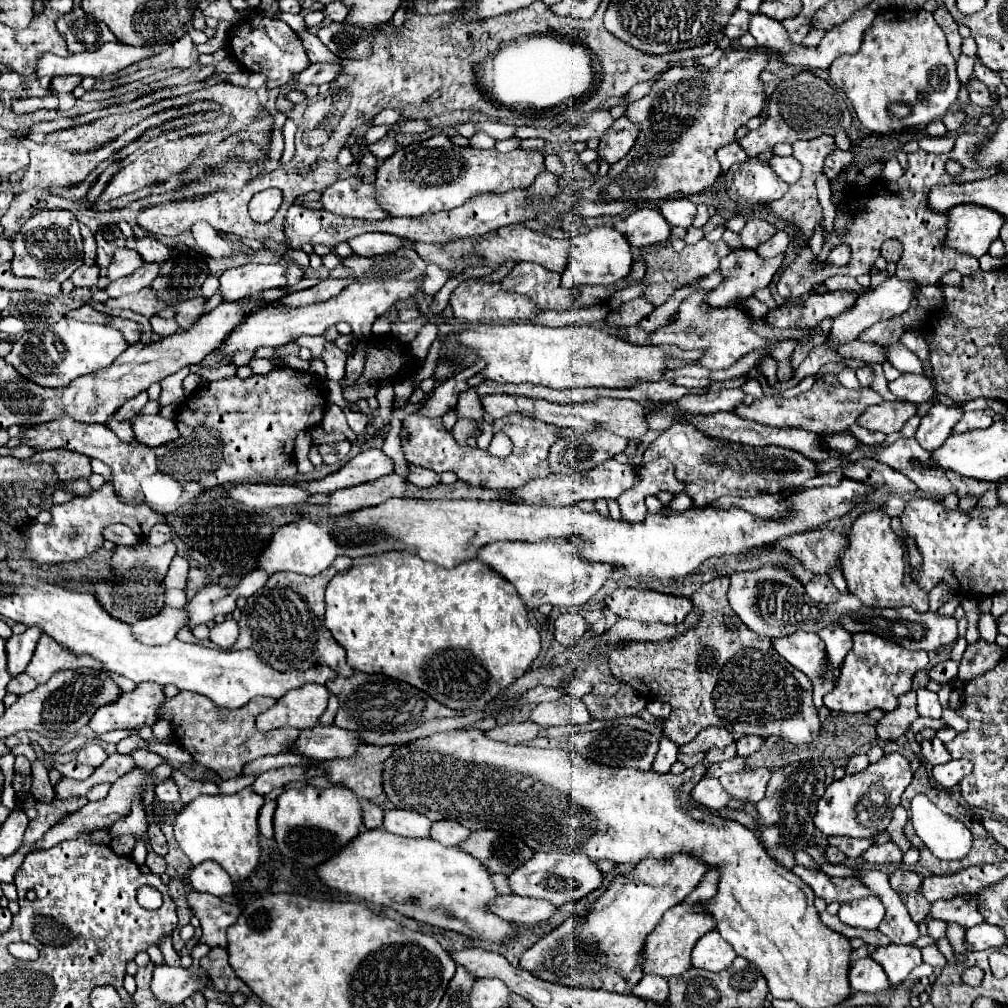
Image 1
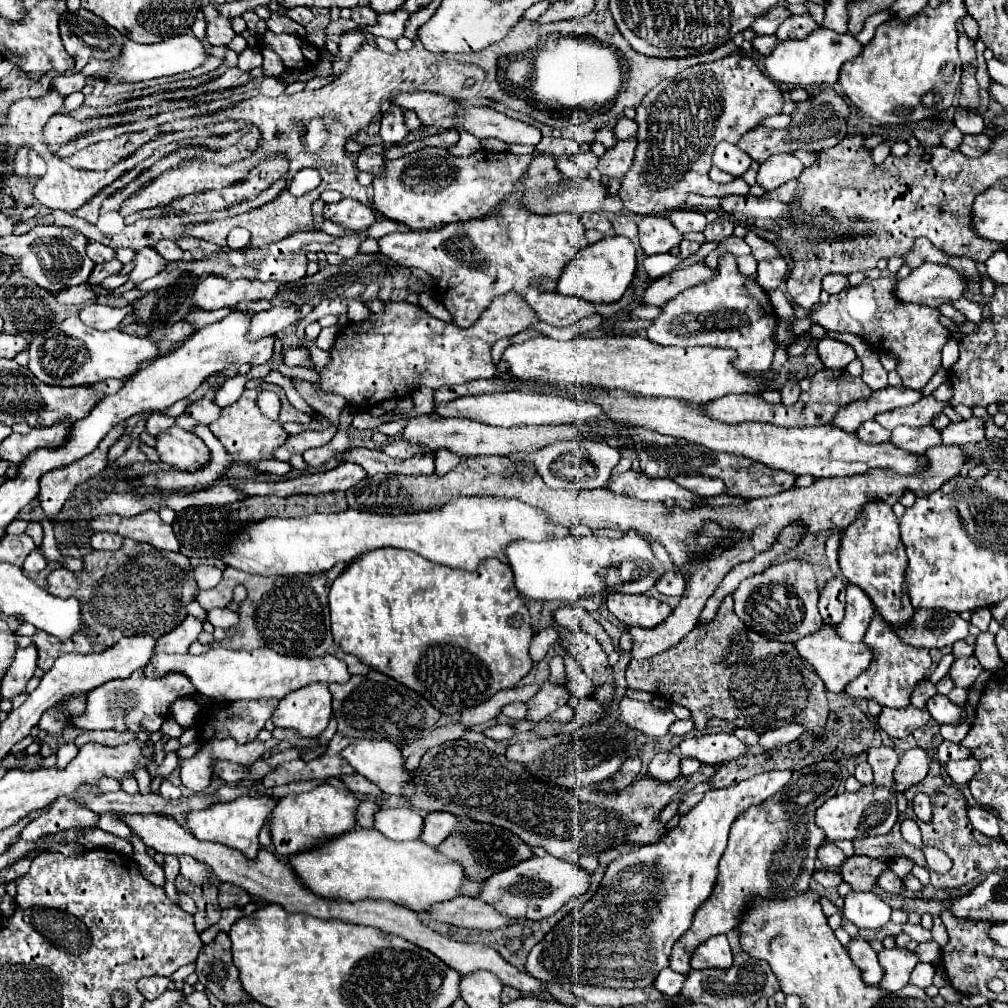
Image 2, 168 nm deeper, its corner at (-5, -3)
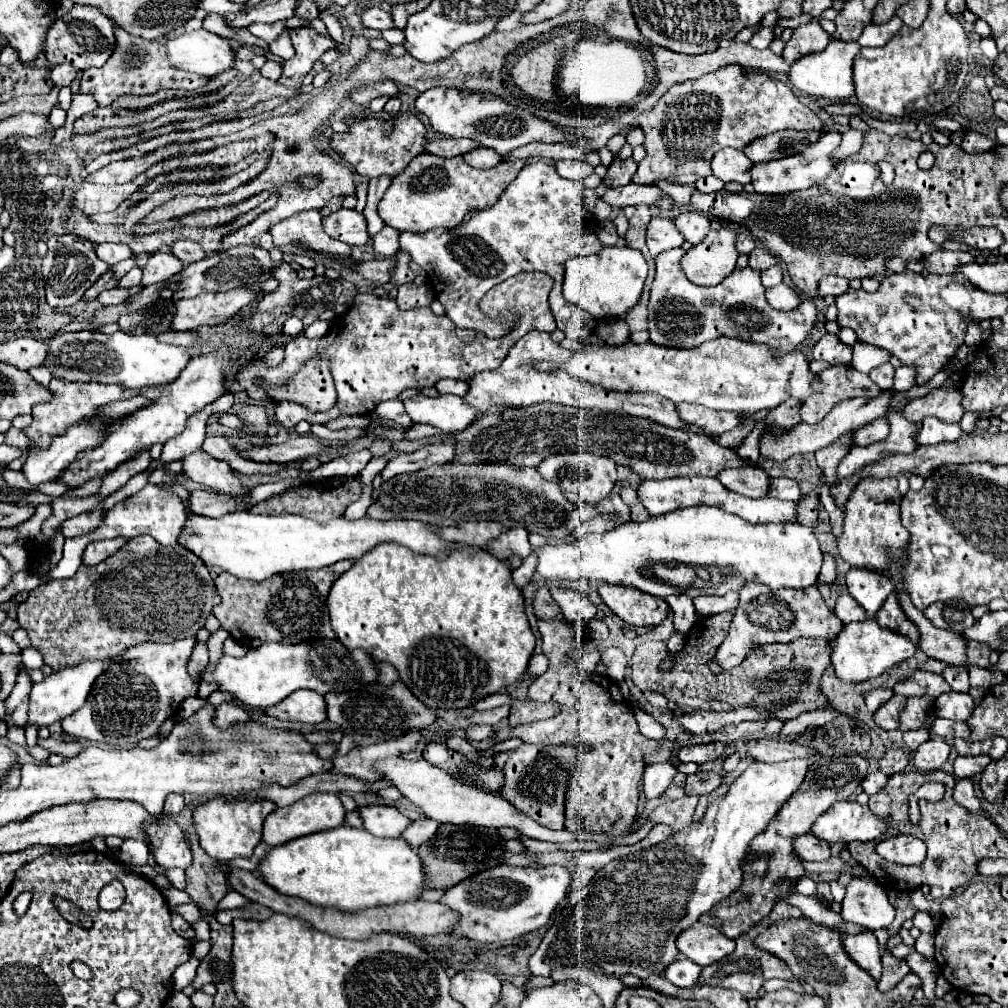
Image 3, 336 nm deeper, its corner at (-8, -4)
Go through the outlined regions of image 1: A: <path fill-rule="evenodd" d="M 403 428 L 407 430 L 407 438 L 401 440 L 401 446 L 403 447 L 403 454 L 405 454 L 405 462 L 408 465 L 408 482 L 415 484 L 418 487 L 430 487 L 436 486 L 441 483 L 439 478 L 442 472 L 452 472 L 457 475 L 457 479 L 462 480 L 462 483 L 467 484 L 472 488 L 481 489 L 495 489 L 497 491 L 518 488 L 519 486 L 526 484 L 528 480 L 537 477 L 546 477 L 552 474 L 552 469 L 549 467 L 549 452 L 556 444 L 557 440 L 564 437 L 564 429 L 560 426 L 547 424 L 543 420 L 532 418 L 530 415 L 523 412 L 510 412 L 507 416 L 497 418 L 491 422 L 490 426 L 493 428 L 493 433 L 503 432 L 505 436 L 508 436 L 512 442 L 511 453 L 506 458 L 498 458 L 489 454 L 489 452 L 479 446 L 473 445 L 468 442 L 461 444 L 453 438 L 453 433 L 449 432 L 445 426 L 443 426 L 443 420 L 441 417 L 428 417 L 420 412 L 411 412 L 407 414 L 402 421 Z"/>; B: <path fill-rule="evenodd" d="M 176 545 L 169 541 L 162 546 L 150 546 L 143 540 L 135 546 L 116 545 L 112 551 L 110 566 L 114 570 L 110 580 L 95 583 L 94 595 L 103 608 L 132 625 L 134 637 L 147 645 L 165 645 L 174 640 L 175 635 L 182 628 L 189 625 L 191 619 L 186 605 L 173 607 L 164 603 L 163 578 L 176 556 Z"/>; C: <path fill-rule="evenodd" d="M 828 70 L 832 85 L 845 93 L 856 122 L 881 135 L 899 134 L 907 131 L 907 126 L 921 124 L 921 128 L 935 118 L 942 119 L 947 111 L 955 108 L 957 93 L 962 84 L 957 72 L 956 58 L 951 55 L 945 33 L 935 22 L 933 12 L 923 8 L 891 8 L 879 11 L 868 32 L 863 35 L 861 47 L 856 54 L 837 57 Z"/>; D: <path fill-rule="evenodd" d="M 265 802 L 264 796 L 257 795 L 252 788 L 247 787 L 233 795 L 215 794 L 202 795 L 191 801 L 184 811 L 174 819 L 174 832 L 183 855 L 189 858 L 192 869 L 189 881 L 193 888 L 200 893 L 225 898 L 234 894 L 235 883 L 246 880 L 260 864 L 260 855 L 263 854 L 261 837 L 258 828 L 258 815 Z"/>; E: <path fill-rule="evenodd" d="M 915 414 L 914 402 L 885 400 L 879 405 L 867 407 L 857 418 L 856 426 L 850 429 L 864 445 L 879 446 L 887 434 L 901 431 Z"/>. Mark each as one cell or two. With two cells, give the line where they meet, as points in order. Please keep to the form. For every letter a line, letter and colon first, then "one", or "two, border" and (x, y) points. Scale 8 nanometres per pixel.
A: two, border (408, 465), (426, 467), (439, 474)
B: two, border (164, 603), (157, 612), (139, 619), (132, 625)
C: one
D: two, border (192, 867), (205, 860), (213, 860), (234, 883)
E: two, border (856, 426), (873, 432), (881, 431), (886, 434)

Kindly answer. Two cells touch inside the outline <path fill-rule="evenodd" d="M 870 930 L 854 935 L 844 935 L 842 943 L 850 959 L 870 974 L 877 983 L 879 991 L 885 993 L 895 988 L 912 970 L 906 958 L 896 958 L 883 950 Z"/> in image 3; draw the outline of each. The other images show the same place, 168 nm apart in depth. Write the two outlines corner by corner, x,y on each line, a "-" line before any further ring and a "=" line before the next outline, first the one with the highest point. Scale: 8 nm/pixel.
870,930
854,935
844,935
842,943
850,959
870,974
874,981
879,981
882,975
882,948
877,938
=
883,950
882,956
882,975
879,981
876,981
879,991
885,993
895,988
912,970
906,958
896,958
889,951

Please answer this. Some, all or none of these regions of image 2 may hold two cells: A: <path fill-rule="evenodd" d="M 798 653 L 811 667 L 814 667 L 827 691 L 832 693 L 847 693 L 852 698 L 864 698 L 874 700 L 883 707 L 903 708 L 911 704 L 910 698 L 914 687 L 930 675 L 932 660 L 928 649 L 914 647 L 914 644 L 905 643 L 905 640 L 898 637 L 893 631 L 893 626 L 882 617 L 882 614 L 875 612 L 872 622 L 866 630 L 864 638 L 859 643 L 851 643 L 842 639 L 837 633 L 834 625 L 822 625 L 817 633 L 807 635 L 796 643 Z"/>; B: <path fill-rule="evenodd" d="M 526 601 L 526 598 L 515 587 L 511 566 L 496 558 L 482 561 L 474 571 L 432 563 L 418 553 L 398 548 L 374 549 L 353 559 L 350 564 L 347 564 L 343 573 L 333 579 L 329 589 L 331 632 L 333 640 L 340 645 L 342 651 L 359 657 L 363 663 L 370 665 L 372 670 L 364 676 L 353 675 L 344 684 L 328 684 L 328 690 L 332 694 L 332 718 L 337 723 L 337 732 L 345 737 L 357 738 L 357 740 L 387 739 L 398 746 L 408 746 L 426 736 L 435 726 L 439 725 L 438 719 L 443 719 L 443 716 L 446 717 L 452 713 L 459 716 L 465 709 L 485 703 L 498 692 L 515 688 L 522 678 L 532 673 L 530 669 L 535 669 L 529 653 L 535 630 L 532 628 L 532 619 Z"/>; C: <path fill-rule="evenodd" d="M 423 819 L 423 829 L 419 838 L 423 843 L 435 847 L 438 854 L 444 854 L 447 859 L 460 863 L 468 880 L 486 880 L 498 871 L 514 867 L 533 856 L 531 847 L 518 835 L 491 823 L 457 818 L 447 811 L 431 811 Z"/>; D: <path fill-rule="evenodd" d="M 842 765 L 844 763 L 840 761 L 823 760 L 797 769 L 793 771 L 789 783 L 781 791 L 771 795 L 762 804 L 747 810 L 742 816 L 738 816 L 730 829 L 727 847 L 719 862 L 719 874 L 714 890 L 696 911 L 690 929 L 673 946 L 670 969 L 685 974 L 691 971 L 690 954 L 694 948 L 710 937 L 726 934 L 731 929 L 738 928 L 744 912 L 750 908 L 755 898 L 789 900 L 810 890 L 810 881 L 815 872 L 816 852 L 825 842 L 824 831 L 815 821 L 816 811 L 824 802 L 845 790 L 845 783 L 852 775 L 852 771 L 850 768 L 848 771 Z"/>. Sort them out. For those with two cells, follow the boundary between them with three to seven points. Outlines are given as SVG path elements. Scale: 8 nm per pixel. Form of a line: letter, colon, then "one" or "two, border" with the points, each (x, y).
A: two, border (863, 640), (873, 652), (873, 659), (845, 687), (845, 690)
B: two, border (372, 670), (379, 670), (411, 688), (423, 696), (442, 716)
C: two, border (457, 818), (457, 823), (453, 829), (435, 847)
D: one

